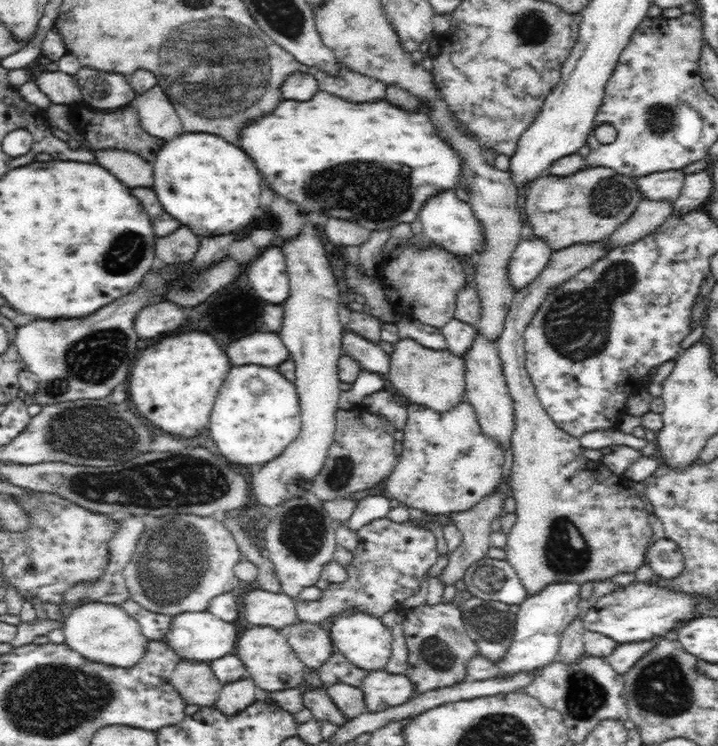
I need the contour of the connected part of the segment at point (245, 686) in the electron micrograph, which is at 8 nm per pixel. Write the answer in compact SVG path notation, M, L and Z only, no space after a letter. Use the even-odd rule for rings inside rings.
M250 678L225 683L221 688L217 702L213 706L220 709L222 713L232 716L235 713L242 712L250 704L254 704L257 700L257 691L258 688Z

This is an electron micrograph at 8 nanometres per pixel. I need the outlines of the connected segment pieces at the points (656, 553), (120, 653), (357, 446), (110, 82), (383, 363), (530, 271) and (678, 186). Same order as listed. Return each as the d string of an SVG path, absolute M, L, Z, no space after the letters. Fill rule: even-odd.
M660 538L648 548L648 565L656 576L674 579L685 570L685 559L679 547L672 540Z
M91 601L78 605L62 621L65 643L82 658L104 662L110 666L130 668L145 655L149 638L142 632L140 624L129 616L121 605Z
M363 404L350 409L338 409L333 443L322 465L320 475L314 479L311 492L321 501L348 499L352 493L372 489L391 476L397 463L394 452L394 432L397 428L389 417L370 412Z
M80 67L74 76L80 87L82 101L96 109L116 109L131 105L138 94L120 73Z
M344 329L342 346L344 354L352 357L362 369L384 376L390 370L390 355L378 343L366 340L365 337L349 329Z
M541 238L521 239L509 260L508 271L513 284L523 289L538 278L554 252Z
M665 170L664 172L651 172L649 175L633 177L640 191L642 200L669 200L676 202L682 190L685 172L681 170Z

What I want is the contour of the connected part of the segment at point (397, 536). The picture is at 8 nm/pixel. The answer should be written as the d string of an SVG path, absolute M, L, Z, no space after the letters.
M380 518L362 526L355 534L357 548L353 551L352 563L346 567L346 580L330 583L318 600L296 599L298 622L332 621L334 616L340 616L346 610L359 610L359 613L381 619L387 612L398 610L403 600L418 592L424 574L440 557L437 537L416 520L398 524Z

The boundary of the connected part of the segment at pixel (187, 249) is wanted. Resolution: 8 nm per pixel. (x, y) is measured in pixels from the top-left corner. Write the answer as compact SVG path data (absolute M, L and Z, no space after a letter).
M182 226L168 236L156 238L154 256L159 264L188 263L198 252L198 244L200 244L198 236L194 236L190 228Z

